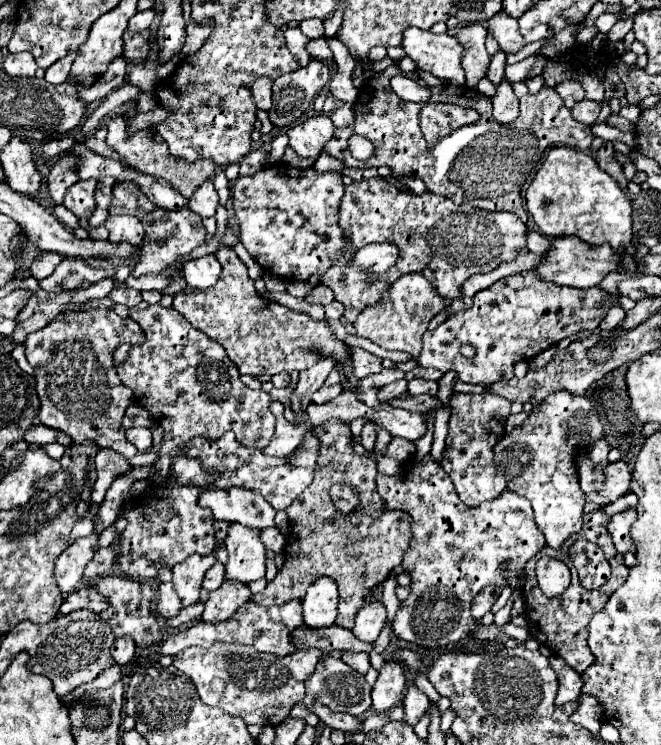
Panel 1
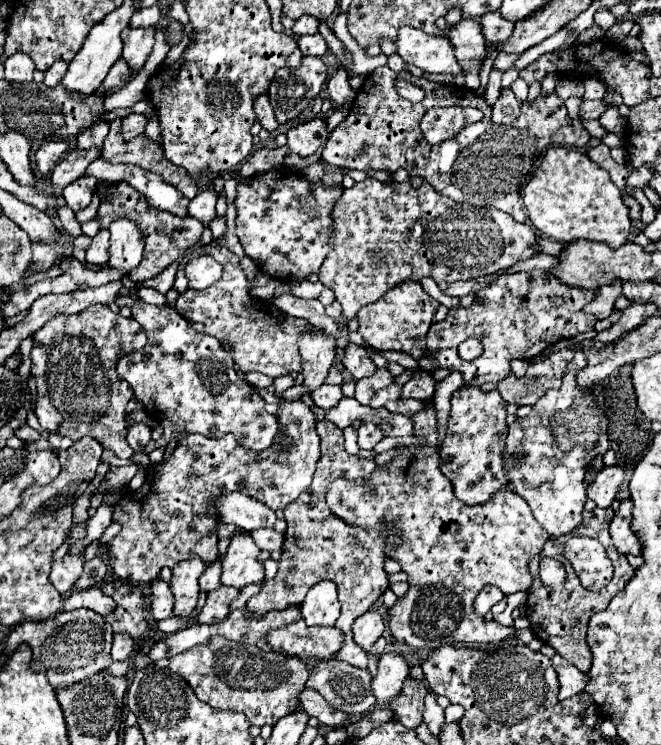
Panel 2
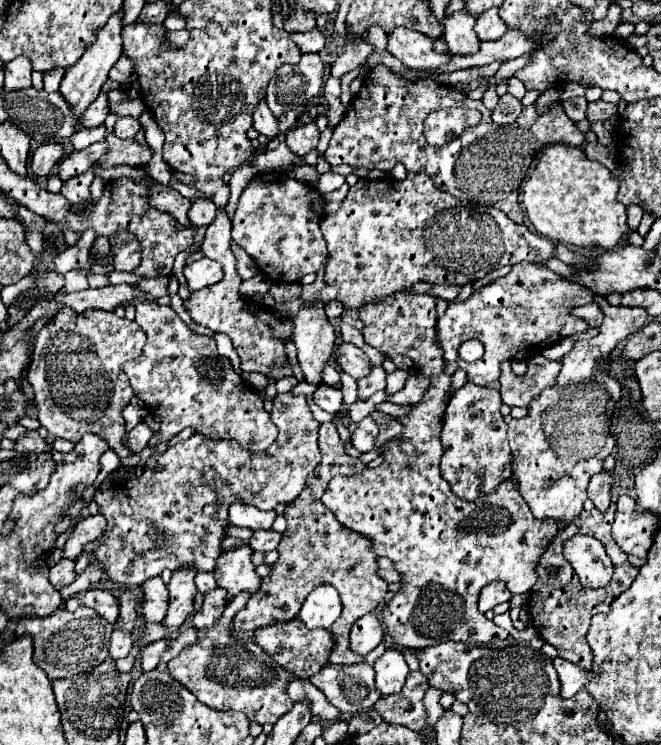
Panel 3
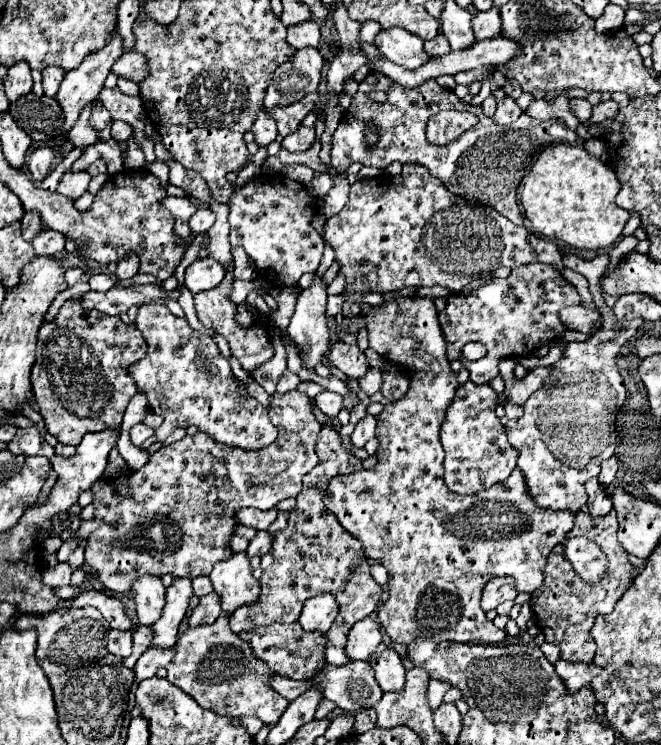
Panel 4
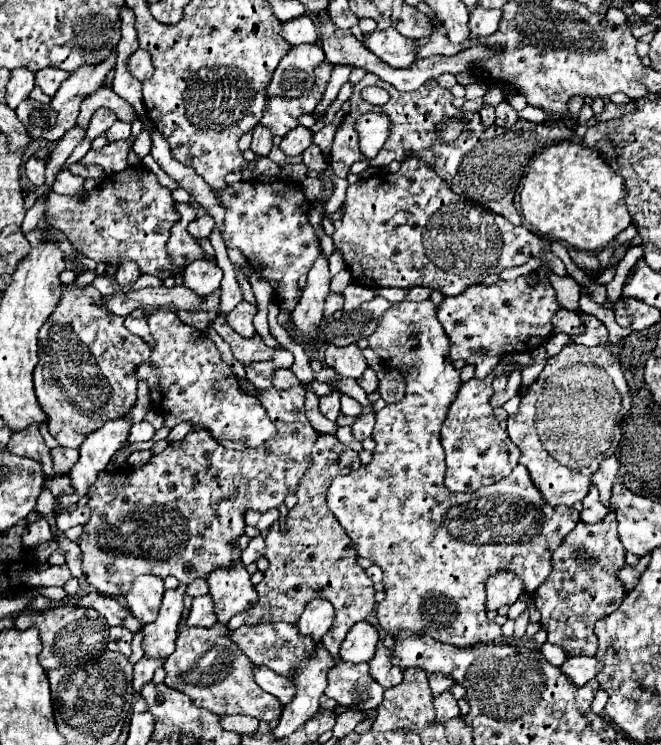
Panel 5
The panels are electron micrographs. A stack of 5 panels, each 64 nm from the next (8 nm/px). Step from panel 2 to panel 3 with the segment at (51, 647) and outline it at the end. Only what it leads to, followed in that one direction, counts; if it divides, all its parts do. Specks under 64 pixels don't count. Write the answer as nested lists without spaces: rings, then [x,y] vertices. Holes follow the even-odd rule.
[[[78,608],[76,612],[58,610],[46,618],[20,618],[16,626],[16,638],[28,634],[34,642],[34,664],[46,670],[50,680],[60,680],[66,676],[78,676],[80,672],[90,672],[96,664],[110,658],[110,634],[112,624],[98,616],[90,608]]]

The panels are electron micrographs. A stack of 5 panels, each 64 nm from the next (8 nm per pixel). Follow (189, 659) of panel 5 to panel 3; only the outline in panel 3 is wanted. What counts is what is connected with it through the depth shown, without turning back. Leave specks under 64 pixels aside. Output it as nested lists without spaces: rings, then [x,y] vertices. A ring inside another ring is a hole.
[[[240,592],[230,600],[226,606],[226,636],[218,630],[206,630],[206,634],[200,636],[200,640],[188,648],[184,648],[176,658],[168,662],[168,672],[184,684],[202,704],[214,708],[214,710],[240,710],[248,716],[248,720],[258,724],[276,724],[280,716],[290,712],[294,708],[294,702],[290,700],[286,686],[288,682],[296,680],[292,672],[284,672],[280,664],[272,660],[260,646],[256,644],[244,644],[240,640],[230,638],[228,634],[228,620],[232,620],[230,614],[236,614],[244,604],[248,602],[250,592]]]

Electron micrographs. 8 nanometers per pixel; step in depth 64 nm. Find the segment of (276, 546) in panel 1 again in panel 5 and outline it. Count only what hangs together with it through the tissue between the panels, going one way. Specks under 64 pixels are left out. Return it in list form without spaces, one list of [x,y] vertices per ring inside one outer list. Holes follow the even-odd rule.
[[[262,536],[252,538],[250,544],[248,544],[248,548],[242,552],[244,564],[248,566],[250,562],[256,562],[260,556],[264,556],[264,548],[266,548],[266,544],[264,544],[264,538],[262,538]]]

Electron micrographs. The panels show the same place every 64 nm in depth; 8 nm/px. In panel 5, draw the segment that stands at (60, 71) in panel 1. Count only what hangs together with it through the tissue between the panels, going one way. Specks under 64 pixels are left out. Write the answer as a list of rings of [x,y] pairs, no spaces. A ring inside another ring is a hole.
[[[44,68],[36,72],[36,84],[42,88],[44,94],[54,96],[56,90],[60,88],[60,84],[68,78],[68,72],[60,72],[60,68]]]

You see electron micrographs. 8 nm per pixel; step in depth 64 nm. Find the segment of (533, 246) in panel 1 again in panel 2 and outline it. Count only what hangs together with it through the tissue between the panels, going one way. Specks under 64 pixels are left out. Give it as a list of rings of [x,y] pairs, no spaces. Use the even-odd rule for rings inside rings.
[[[538,238],[537,242],[540,252],[554,257],[558,257],[562,252],[562,248],[564,248],[564,243],[555,243],[556,241],[551,241],[550,239]]]

